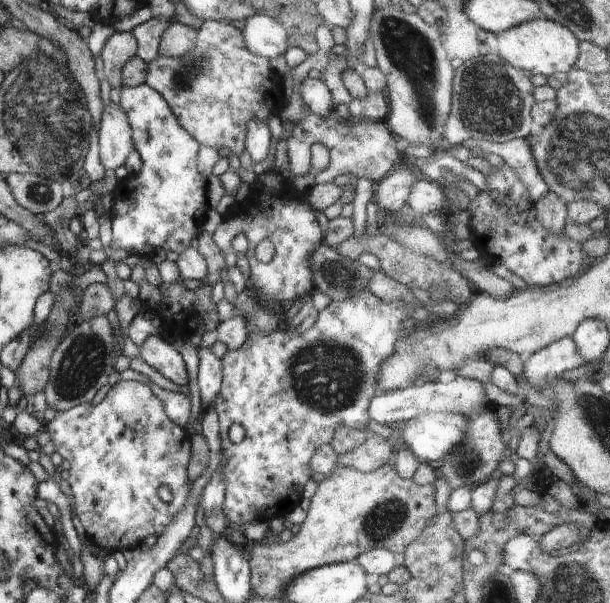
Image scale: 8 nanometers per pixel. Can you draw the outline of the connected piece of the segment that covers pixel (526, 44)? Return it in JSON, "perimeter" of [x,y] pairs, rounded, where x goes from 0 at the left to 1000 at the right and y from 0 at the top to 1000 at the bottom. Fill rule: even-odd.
{"perimeter":[[[877,27],[823,51],[815,61],[815,71],[818,91],[843,113],[895,126],[931,119],[941,111],[949,91],[949,70],[941,55],[893,27]]]}

